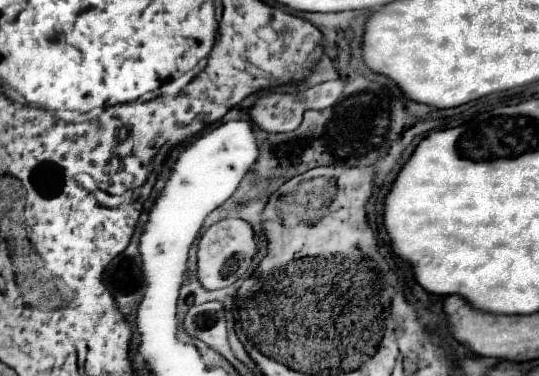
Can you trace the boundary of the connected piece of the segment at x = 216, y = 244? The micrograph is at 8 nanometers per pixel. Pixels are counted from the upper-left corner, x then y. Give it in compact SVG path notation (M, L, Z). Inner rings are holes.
M220 220L212 224L198 244L198 280L206 290L226 288L246 276L254 256L258 254L256 232L246 220Z

